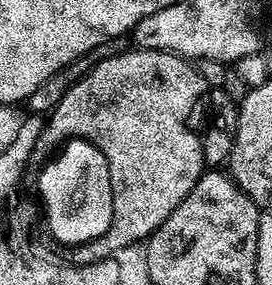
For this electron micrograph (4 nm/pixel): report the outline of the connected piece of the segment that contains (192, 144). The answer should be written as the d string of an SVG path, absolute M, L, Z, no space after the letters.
M132 49L103 59L90 70L88 75L80 74L76 78L69 93L65 93L65 97L61 97L59 104L50 112L29 162L32 168L42 168L49 157L54 156L70 139L91 142L107 158L109 177L112 179L112 224L95 240L70 248L69 259L76 267L95 263L98 259L110 259L119 253L115 251L123 251L134 243L142 244L150 239L151 234L170 217L173 209L189 197L189 189L197 185L205 170L202 138L194 135L187 124L203 91L205 95L208 90L194 62L184 59L182 55L174 55L172 51Z

